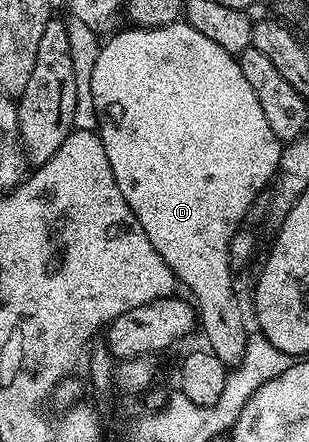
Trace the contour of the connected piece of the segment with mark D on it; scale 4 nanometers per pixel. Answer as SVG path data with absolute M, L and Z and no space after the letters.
M176 23L160 29L127 27L124 33L119 33L108 41L104 40L100 54L97 55L97 63L93 66L92 93L96 111L101 118L101 136L105 143L105 155L109 155L109 167L113 167L113 179L117 179L117 187L121 187L121 195L125 195L125 203L129 203L133 215L141 223L143 233L149 239L149 243L153 243L157 255L161 255L161 259L165 259L165 263L173 271L176 282L182 288L184 285L192 293L190 296L197 302L197 321L201 326L201 333L203 329L204 335L207 336L206 344L211 352L227 366L234 366L237 361L235 341L238 343L247 341L249 333L248 330L243 330L243 309L235 298L234 287L231 286L231 276L233 276L231 240L246 222L247 212L253 199L257 199L257 195L272 184L283 154L283 145L269 128L269 122L261 112L261 103L257 103L257 95L253 95L253 87L249 87L245 75L241 75L239 62L229 51L217 47L213 39L205 39L205 35L201 35L201 31L197 31L192 25Z

